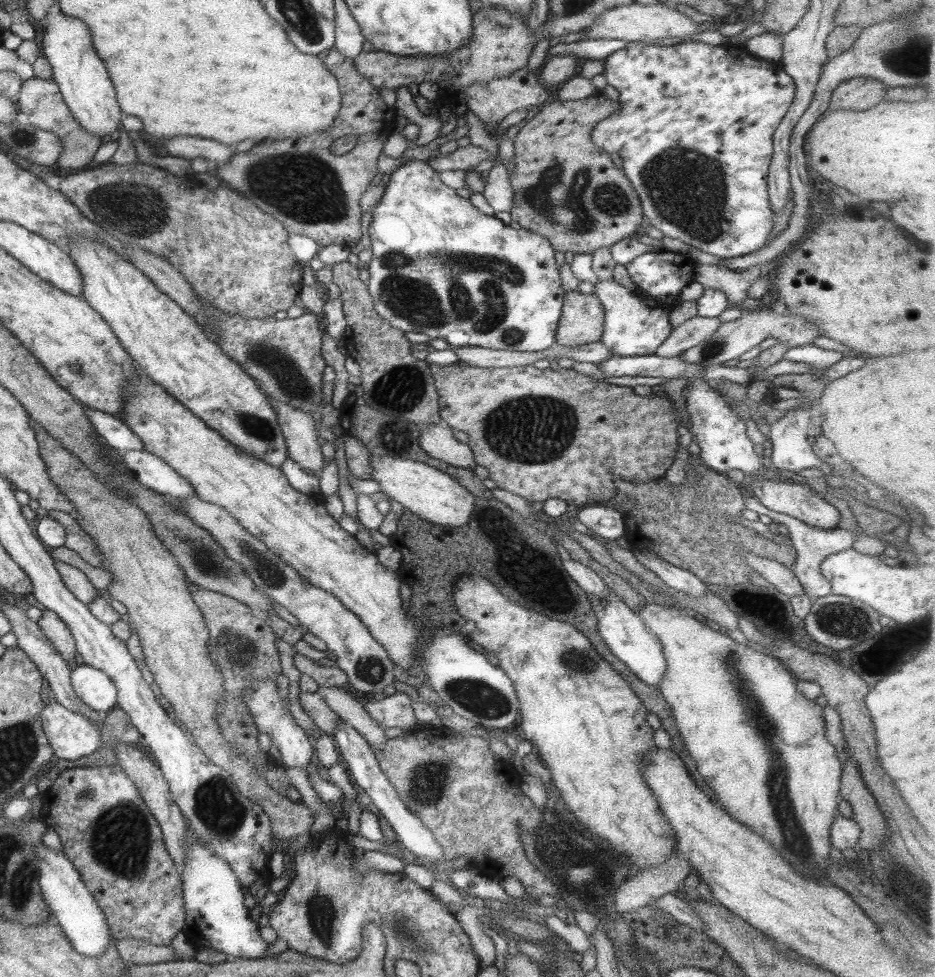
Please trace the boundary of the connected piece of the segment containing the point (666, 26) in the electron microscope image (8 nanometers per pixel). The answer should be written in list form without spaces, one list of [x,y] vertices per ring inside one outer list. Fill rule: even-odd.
[[[631,3],[628,5],[619,5],[602,12],[596,16],[590,25],[583,28],[581,41],[597,40],[598,38],[611,38],[625,40],[625,42],[650,43],[652,40],[661,40],[662,38],[685,38],[701,32],[699,23],[691,21],[687,15],[679,13],[672,5],[662,3],[657,4],[639,4]]]

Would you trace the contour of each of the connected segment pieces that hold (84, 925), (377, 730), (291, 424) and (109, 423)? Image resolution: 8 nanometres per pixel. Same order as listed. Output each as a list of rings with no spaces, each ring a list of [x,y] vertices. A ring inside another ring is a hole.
[[[40,842],[36,845],[36,856],[38,858],[37,870],[40,871],[41,894],[50,908],[51,917],[57,918],[57,926],[75,952],[95,958],[108,949],[108,944],[111,944],[113,939],[102,910],[80,880],[73,865],[61,852],[53,852]]]
[[[329,685],[318,686],[315,694],[323,699],[336,716],[356,730],[358,736],[365,739],[373,752],[385,748],[387,738],[383,734],[383,727],[367,714],[362,701],[357,701],[340,687]]]
[[[271,398],[268,400],[284,438],[286,456],[302,469],[313,470],[314,476],[318,478],[323,468],[323,456],[320,453],[317,429],[314,430],[313,417],[283,402],[273,402]]]
[[[85,408],[85,416],[92,424],[94,432],[109,446],[114,452],[124,453],[128,450],[142,450],[142,442],[131,432],[128,426],[123,424],[111,414]]]

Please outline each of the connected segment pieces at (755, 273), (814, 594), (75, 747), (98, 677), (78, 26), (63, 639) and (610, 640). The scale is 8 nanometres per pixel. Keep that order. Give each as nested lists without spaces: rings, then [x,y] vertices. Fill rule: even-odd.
[[[713,265],[693,266],[693,282],[701,284],[703,289],[719,290],[727,299],[728,307],[733,308],[741,304],[747,297],[747,290],[760,276],[761,265],[753,266],[745,271],[729,271]]]
[[[745,487],[743,488],[744,490],[741,492],[741,498],[743,499],[743,505],[745,508],[756,512],[758,515],[768,516],[773,523],[783,524],[783,526],[787,527],[792,544],[791,546],[796,552],[794,561],[789,569],[796,576],[804,594],[813,601],[814,598],[819,598],[831,593],[829,582],[821,576],[819,565],[825,560],[826,556],[835,554],[841,550],[852,548],[851,545],[853,544],[853,541],[859,538],[863,532],[861,530],[853,532],[849,529],[841,529],[839,527],[821,530],[820,528],[809,526],[796,518],[791,518],[790,516],[781,514],[781,512],[773,512],[773,510],[769,510],[769,508],[765,508],[763,504],[756,500],[755,496],[749,494]]]
[[[55,699],[42,706],[41,728],[53,755],[76,760],[101,747],[98,726],[82,714],[63,708]]]
[[[79,665],[70,672],[70,685],[75,696],[91,710],[105,715],[116,704],[115,685],[91,666]]]
[[[58,11],[53,15],[51,22],[45,22],[49,27],[45,29],[43,35],[41,49],[44,52],[44,57],[48,60],[48,63],[52,69],[52,81],[58,86],[60,95],[64,100],[64,103],[68,106],[70,113],[76,120],[79,126],[86,130],[89,134],[101,138],[101,136],[107,136],[117,129],[117,124],[124,117],[124,114],[119,108],[118,102],[115,98],[115,89],[111,84],[111,79],[107,75],[105,66],[101,64],[101,60],[95,56],[93,52],[93,45],[89,40],[88,28],[76,18],[65,16],[61,11]]]
[[[41,610],[41,616],[36,621],[37,626],[42,630],[59,651],[63,660],[71,660],[76,653],[73,637],[70,630],[65,626],[65,623],[50,610]]]
[[[607,591],[607,603],[603,614],[597,621],[597,630],[600,639],[610,651],[630,670],[634,676],[645,684],[658,690],[658,682],[665,670],[665,661],[661,654],[661,645],[642,623],[635,613],[625,606],[625,603],[613,591]]]

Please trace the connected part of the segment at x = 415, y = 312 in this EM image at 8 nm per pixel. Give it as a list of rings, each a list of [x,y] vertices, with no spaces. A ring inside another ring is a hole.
[[[406,159],[406,162],[402,162],[402,165],[390,174],[380,201],[372,208],[368,235],[370,236],[371,260],[364,266],[369,271],[367,291],[373,301],[373,310],[392,328],[403,334],[419,332],[430,340],[439,338],[447,342],[450,348],[478,346],[489,350],[533,352],[555,345],[554,335],[564,292],[560,286],[559,270],[554,262],[554,250],[549,241],[540,234],[522,228],[515,230],[499,221],[494,215],[488,216],[481,213],[469,203],[468,199],[459,197],[452,188],[445,186],[440,181],[438,173],[423,161]]]

